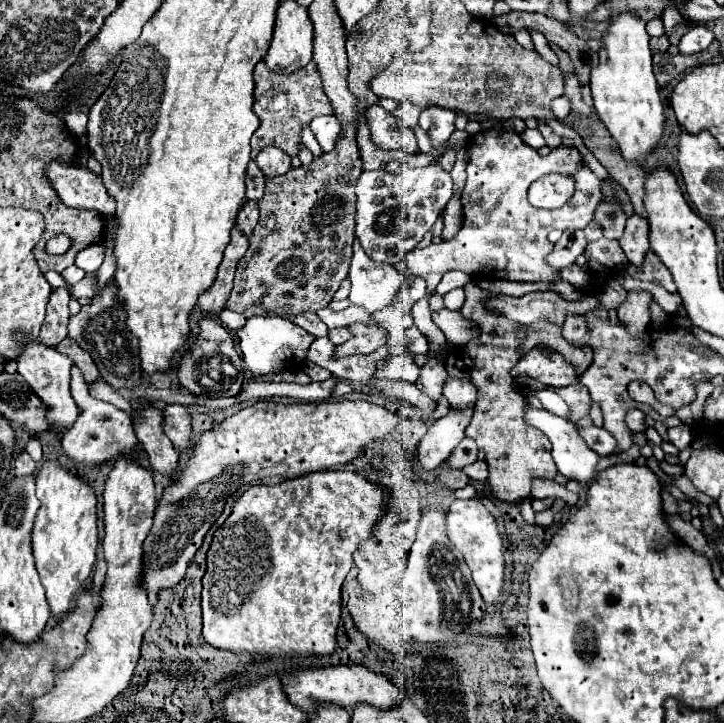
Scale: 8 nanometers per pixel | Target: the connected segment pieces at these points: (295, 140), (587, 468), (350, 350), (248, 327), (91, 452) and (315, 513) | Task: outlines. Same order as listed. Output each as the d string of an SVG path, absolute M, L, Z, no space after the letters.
M259 62L255 66L255 88L275 88L275 92L263 92L255 90L255 104L253 112L261 120L261 126L255 130L251 138L251 162L247 166L245 184L247 184L247 200L259 200L265 190L265 176L261 174L261 168L255 162L257 152L261 152L265 146L277 146L283 152L289 152L289 156L297 156L301 148L301 130L317 116L333 114L333 106L329 104L329 98L323 92L321 78L317 76L317 66L307 64L299 72L293 72L291 76L281 76L277 72L269 72L265 62Z
M525 402L525 422L537 430L541 430L553 444L553 458L555 458L555 464L557 464L557 470L571 478L571 480L577 480L583 484L583 490L581 490L581 500L587 498L587 490L589 490L589 484L595 480L595 474L597 474L597 460L599 456L585 444L585 440L579 436L577 428L563 416L557 416L557 414L551 414L543 408L535 408L531 406L529 402Z
M351 324L349 330L353 336L345 344L335 346L333 358L345 358L351 354L371 354L387 342L387 330L375 324Z
M279 316L247 318L245 326L237 330L237 338L239 338L239 348L243 354L243 360L255 376L269 374L269 372L281 372L291 364L301 364L305 360L305 350L315 340L309 332L295 326L287 318L279 318Z
M75 366L71 368L71 392L73 392L73 398L77 400L77 406L81 408L81 416L77 418L75 426L63 436L63 448L69 458L85 464L97 464L97 462L111 460L115 454L125 454L135 448L137 438L133 434L131 418L123 410L115 408L113 404L107 404L89 396L81 370Z
M329 470L329 472L313 472L301 478L293 478L281 482L277 486L251 486L243 496L235 502L231 516L225 524L215 532L211 548L207 552L207 572L203 576L203 636L211 646L233 650L233 652L249 652L249 654L331 654L337 646L335 632L341 616L341 584L353 566L353 552L357 544L371 536L371 528L385 512L387 494L379 484L369 482L367 478L355 476L347 470Z

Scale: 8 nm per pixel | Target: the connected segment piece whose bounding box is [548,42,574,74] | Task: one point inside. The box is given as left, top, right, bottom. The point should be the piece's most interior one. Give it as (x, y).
(565, 64)

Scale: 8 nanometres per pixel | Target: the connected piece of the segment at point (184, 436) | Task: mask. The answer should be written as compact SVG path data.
M167 404L163 410L163 432L169 436L173 446L185 454L191 446L191 416L181 404Z

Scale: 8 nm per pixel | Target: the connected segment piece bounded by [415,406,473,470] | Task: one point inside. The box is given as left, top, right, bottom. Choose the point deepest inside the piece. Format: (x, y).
(444, 434)

